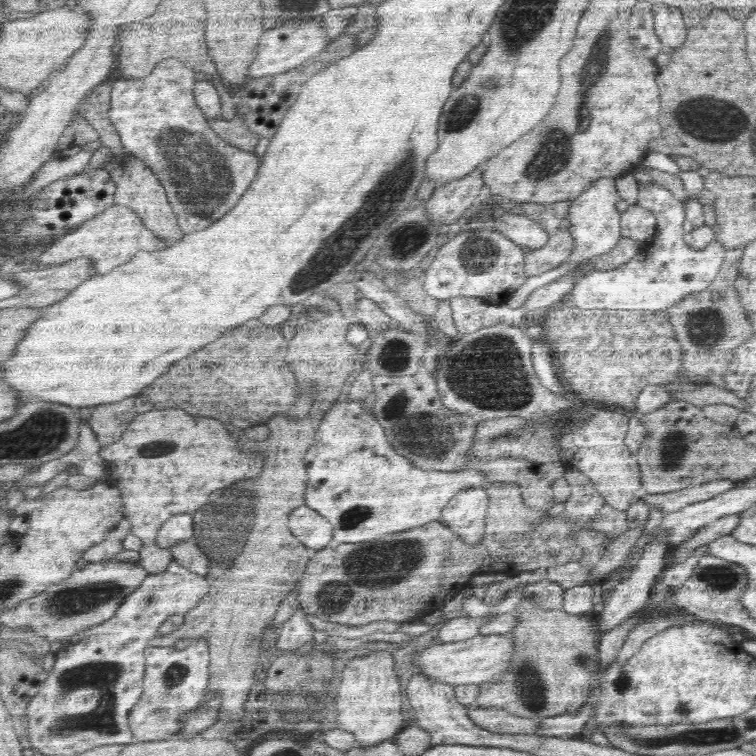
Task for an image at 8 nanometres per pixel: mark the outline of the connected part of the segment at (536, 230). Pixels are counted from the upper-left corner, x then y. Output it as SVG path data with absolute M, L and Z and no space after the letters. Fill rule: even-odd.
M520 211L504 213L495 220L495 226L498 232L526 250L544 246L550 237L537 220L527 217Z

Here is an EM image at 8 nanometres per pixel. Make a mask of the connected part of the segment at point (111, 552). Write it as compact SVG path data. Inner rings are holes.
M124 518L116 528L107 534L100 544L95 544L88 551L84 552L82 555L82 564L112 561L115 555L125 550L122 546L122 541L130 533L131 523L127 518Z

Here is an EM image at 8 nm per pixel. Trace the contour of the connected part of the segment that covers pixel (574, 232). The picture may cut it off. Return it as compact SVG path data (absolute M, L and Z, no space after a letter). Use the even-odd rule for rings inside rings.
M599 178L594 183L589 184L572 202L569 204L569 209L566 218L563 222L561 230L566 230L570 233L570 236L574 239L574 248L571 255L562 264L555 266L548 270L538 274L538 276L529 276L516 290L508 296L507 304L512 308L518 308L526 302L526 299L532 292L535 292L538 288L554 282L556 278L562 278L566 276L566 272L576 272L580 266L584 266L588 260L604 254L614 246L621 239L621 226L620 219L621 214L618 212L614 204L616 204L619 195L617 194L617 188L615 187L615 178Z

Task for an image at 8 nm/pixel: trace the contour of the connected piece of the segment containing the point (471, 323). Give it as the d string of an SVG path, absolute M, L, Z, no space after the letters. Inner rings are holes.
M453 296L448 302L459 335L476 332L482 328L482 318L486 308L483 298Z

